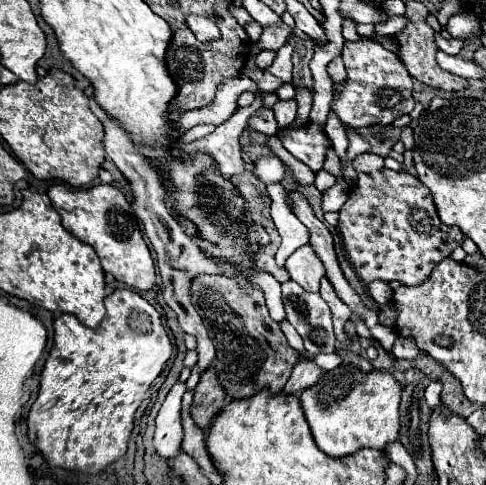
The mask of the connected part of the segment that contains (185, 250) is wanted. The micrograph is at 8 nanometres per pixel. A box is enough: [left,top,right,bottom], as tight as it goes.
[105,118,237,374]

